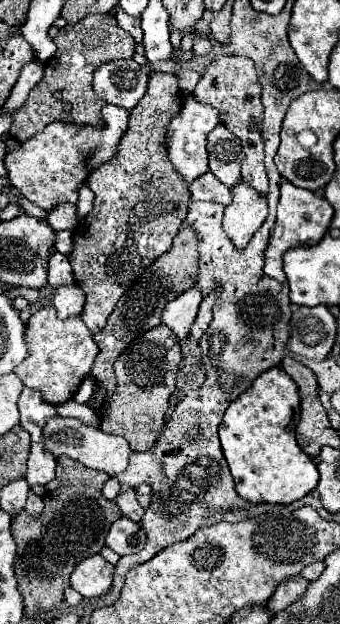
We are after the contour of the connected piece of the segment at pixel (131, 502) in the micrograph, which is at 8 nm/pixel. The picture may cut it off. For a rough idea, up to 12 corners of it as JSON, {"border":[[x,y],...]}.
{"border":[[136,489],[120,493],[114,501],[124,517],[142,519],[144,507]]}

